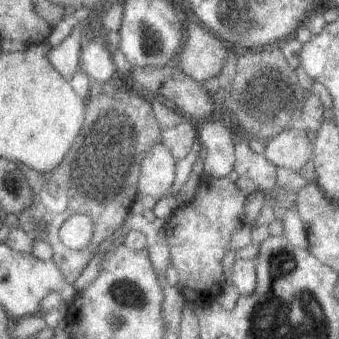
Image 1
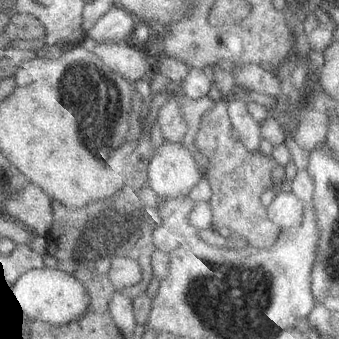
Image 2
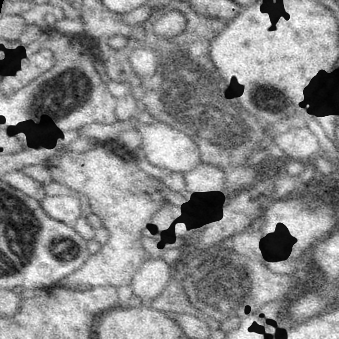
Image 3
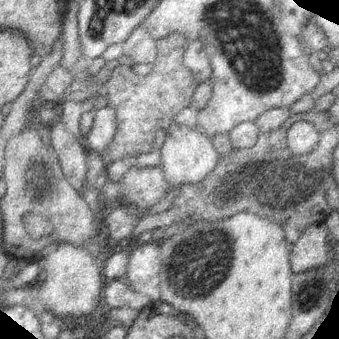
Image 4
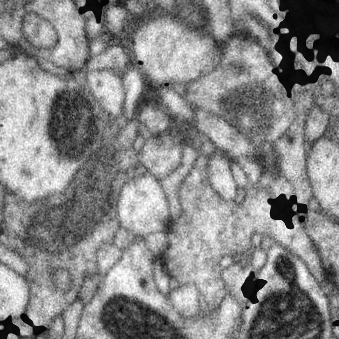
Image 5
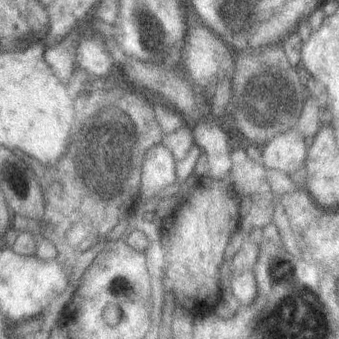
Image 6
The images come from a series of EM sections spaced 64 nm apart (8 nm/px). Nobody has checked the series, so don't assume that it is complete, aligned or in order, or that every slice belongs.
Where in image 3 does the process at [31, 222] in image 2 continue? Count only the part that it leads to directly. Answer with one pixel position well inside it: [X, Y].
[209, 6]

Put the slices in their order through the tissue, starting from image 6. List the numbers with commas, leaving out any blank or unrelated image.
6, 1, 3, 5, 4, 2

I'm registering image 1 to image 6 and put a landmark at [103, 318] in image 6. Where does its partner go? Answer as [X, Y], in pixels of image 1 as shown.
[104, 323]

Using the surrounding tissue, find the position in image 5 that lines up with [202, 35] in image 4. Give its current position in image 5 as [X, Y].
[193, 316]

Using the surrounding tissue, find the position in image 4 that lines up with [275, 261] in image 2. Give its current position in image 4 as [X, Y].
[181, 17]

